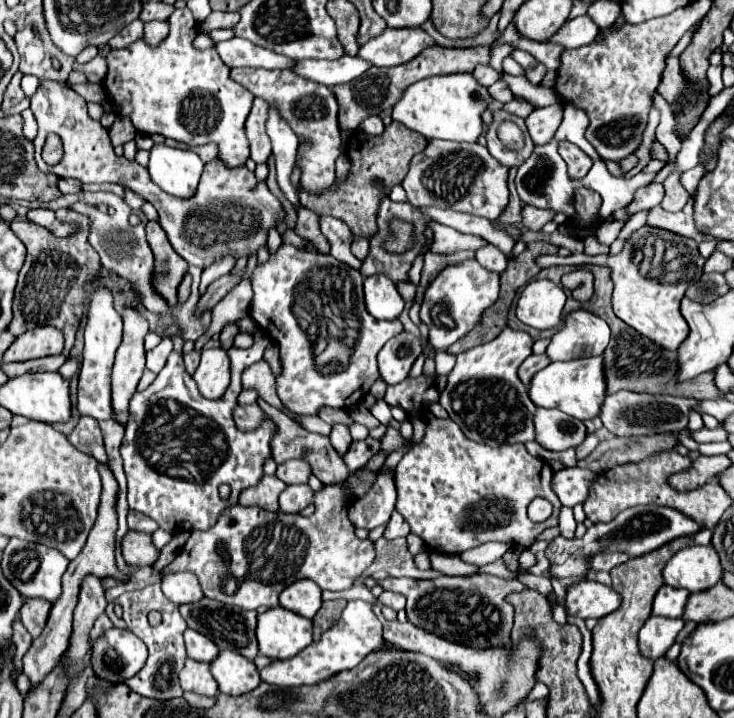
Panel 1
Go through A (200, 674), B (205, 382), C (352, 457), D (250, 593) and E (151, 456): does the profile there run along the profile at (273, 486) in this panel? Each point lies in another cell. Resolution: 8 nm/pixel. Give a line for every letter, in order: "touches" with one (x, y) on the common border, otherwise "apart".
A: apart
B: apart
C: apart
D: touches (257, 507)
E: touches (248, 487)

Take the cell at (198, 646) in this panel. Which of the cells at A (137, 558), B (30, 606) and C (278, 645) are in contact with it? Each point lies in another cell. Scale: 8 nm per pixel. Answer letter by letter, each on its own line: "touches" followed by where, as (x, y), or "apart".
A: apart
B: apart
C: apart

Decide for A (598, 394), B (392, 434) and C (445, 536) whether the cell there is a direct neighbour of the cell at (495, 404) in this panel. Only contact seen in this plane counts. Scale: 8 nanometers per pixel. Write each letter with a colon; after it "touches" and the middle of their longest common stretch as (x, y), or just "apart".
A: touches (530, 397)
B: apart
C: touches (479, 441)

